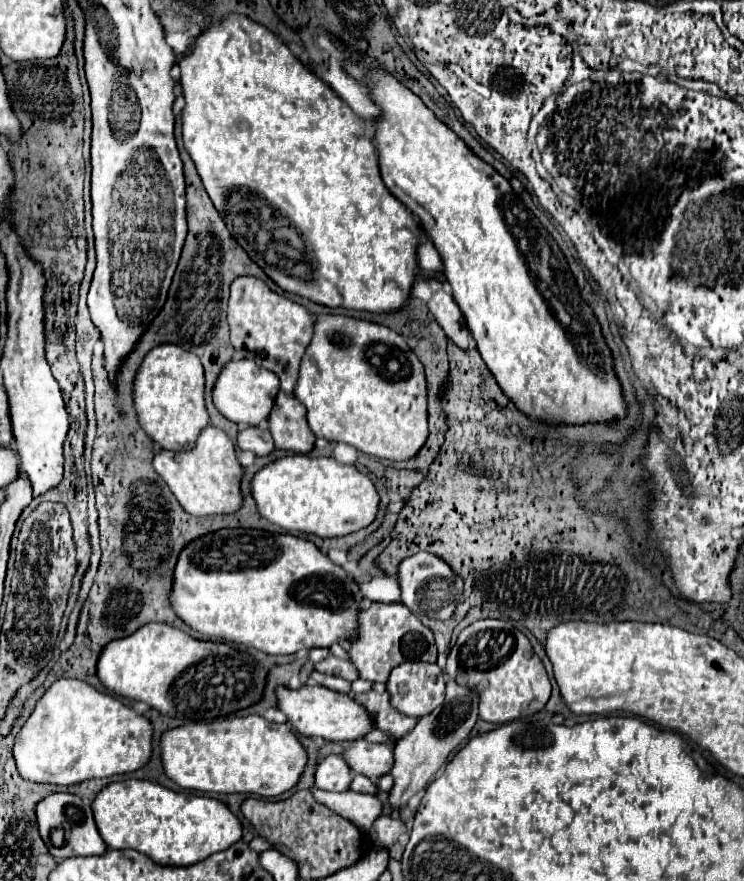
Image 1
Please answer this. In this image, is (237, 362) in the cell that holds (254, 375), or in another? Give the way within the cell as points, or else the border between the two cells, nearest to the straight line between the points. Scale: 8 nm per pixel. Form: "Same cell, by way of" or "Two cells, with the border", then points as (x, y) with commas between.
Same cell, by way of (244, 373)

